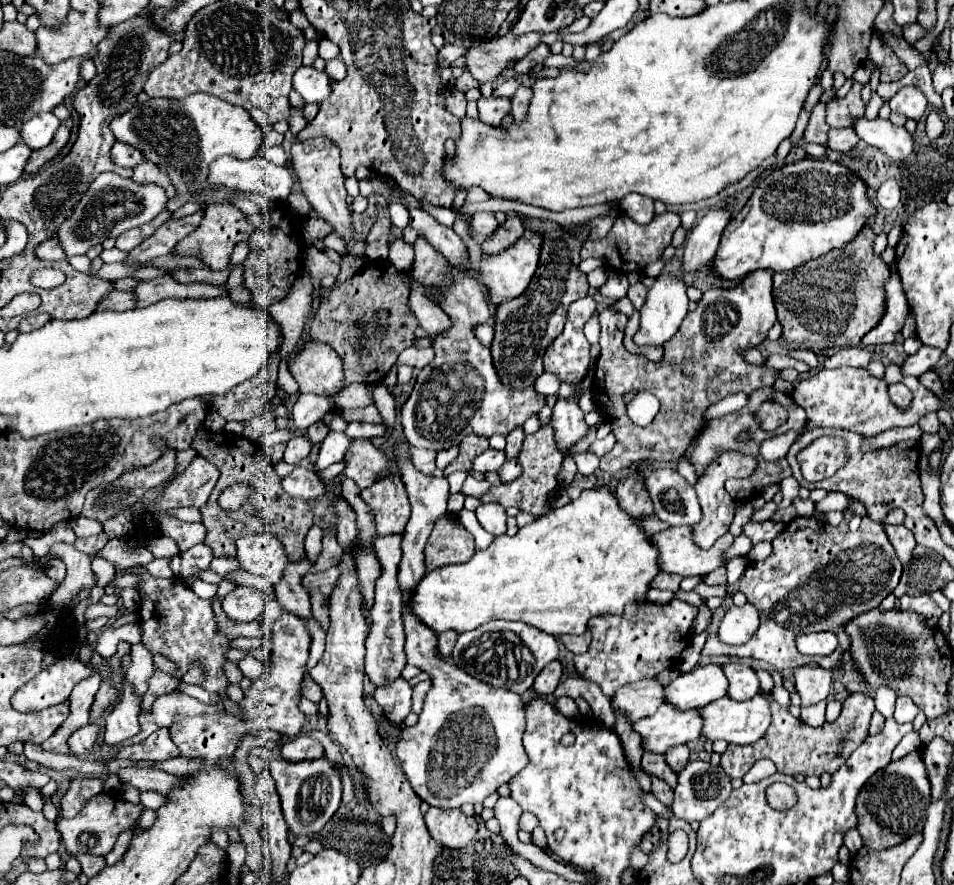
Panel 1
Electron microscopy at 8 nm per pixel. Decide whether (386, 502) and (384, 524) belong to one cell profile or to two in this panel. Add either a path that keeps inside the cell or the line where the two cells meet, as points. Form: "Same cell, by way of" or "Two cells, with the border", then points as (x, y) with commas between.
Same cell, by way of (385, 513)

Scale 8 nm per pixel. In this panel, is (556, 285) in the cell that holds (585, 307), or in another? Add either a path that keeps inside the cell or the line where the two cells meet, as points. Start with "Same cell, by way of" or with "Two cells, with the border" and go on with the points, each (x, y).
Two cells, with the border (545, 371), (543, 367), (544, 356), (552, 342), (562, 334), (566, 325), (569, 307), (576, 300), (585, 298), (588, 295)

